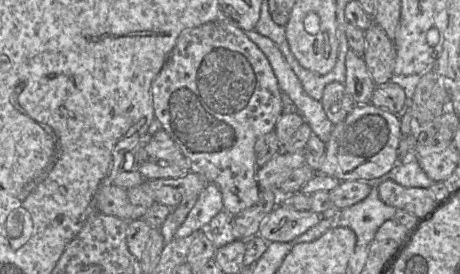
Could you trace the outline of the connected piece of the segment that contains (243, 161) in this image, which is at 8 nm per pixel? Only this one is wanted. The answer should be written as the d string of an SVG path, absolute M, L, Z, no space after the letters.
M207 22L185 30L177 39L167 61L152 83L151 96L154 117L161 122L162 129L177 143L189 162L191 172L201 175L208 182L218 186L222 193L223 211L233 216L252 207L259 199L260 188L256 177L258 166L255 156L255 143L259 137L274 131L277 120L282 115L281 93L277 78L265 54L249 39L245 31L227 22Z

